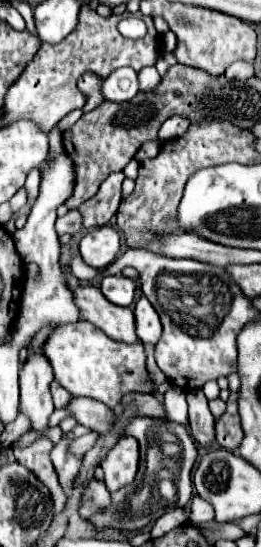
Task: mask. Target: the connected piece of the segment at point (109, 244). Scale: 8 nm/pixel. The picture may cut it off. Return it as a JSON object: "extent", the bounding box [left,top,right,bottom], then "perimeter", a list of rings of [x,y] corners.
{"extent":[80,225,120,271],"perimeter":[[[110,225],[88,231],[80,241],[80,255],[86,265],[102,271],[120,251],[120,235]]]}

